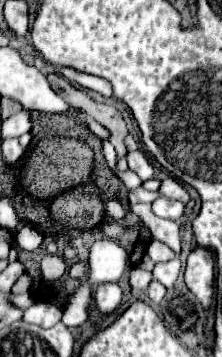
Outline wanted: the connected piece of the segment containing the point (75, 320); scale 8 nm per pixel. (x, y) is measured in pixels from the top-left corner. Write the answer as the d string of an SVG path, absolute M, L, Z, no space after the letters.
M82 285L68 301L66 309L63 309L62 323L74 329L78 325L82 325L86 319L88 319L88 307L90 307L90 285Z

